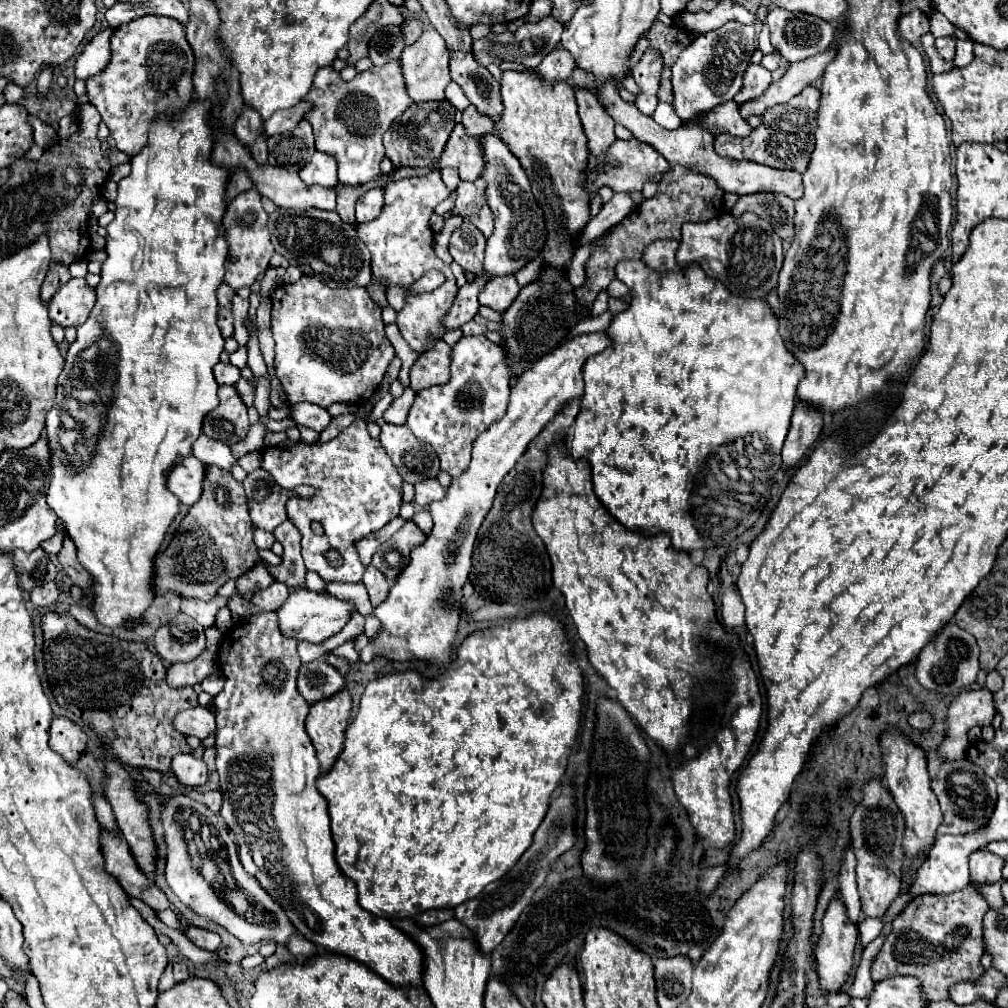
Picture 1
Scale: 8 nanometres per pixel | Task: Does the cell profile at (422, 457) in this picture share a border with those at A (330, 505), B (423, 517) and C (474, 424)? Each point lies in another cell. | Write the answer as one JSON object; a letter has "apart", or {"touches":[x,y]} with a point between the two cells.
{"A":{"touches":[390,459]},"B":"apart","C":{"touches":[425,442]}}

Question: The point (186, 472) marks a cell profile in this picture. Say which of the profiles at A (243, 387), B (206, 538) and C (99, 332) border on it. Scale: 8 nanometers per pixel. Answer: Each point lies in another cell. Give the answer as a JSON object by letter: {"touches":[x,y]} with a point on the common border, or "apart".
{"A":"apart","B":{"touches":[201,486]},"C":{"touches":[167,479]}}

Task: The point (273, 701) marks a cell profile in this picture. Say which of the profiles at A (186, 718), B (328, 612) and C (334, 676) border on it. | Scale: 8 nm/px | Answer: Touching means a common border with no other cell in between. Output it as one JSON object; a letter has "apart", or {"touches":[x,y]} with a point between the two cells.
{"A":{"touches":[214,721]},"B":{"touches":[281,629]},"C":{"touches":[298,690]}}

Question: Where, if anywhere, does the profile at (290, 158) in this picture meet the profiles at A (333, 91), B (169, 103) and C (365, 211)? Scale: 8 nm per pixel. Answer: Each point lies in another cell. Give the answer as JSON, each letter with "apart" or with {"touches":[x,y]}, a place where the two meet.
{"A":{"touches":[312,132]},"B":"apart","C":"apart"}

